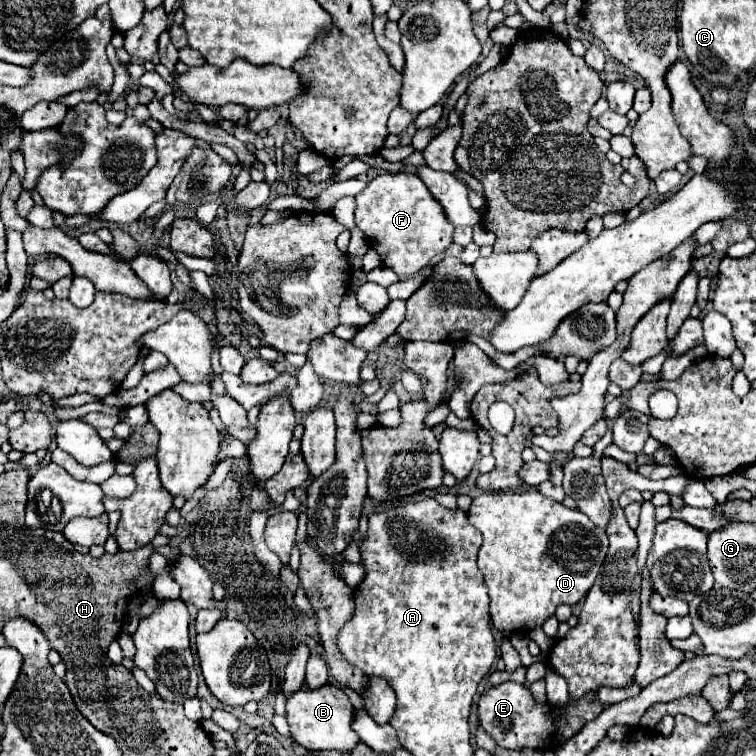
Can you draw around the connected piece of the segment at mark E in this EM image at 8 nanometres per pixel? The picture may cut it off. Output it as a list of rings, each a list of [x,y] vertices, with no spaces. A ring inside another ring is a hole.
[[[504,682],[494,688],[484,690],[484,694],[480,696],[480,700],[478,700],[480,726],[498,742],[500,748],[556,750],[572,734],[576,734],[582,728],[582,724],[586,724],[588,720],[594,720],[604,710],[604,706],[596,700],[596,694],[598,694],[596,690],[590,690],[582,698],[578,698],[578,700],[570,698],[566,706],[558,708],[558,706],[548,706],[548,704],[536,702],[532,692],[524,684]]]

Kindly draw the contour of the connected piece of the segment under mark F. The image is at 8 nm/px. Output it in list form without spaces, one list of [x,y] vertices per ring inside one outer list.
[[[408,172],[382,174],[356,196],[356,226],[368,236],[382,262],[398,276],[414,276],[428,268],[428,262],[452,244],[454,232],[454,226],[444,220],[440,204],[424,188],[424,182]]]

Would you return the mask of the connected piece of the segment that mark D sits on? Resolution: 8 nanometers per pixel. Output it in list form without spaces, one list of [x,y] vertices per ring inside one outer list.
[[[536,488],[526,492],[484,492],[472,500],[468,510],[470,524],[482,534],[478,552],[478,568],[484,574],[490,590],[492,624],[502,630],[528,632],[542,626],[560,604],[578,604],[592,588],[608,550],[608,536],[592,524],[580,510],[570,510],[564,504],[540,494]]]

